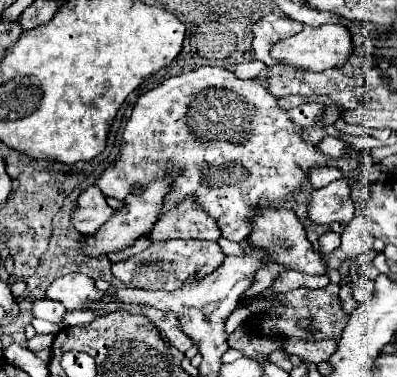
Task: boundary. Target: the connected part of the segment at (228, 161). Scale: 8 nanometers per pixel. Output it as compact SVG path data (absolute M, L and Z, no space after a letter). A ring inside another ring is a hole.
M199 67L163 81L159 87L143 93L137 99L123 131L121 153L115 163L111 163L95 179L95 185L103 191L105 197L123 199L133 191L135 183L147 183L155 177L163 177L165 173L181 171L181 175L173 181L173 191L165 197L161 215L175 207L181 197L193 193L197 195L197 203L217 219L223 237L241 243L251 231L249 221L255 205L277 203L295 193L307 179L309 167L313 167L315 163L329 163L341 171L359 171L359 159L361 153L357 151L351 157L329 161L315 149L315 145L307 145L301 139L301 127L287 117L287 111L277 105L277 97L273 97L261 85L261 81L241 81L225 67Z

